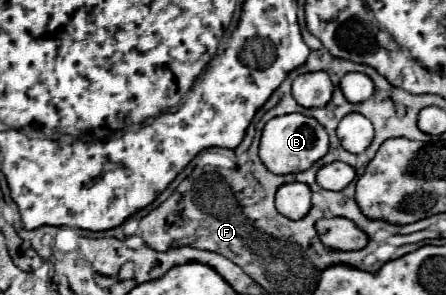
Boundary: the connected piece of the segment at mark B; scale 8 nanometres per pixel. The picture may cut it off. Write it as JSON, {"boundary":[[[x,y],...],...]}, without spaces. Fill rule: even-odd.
{"boundary":[[[300,113],[274,117],[272,121],[266,123],[266,127],[262,131],[260,159],[266,165],[266,169],[276,175],[290,175],[290,173],[308,171],[326,153],[328,153],[328,133],[312,117],[306,117]]]}

